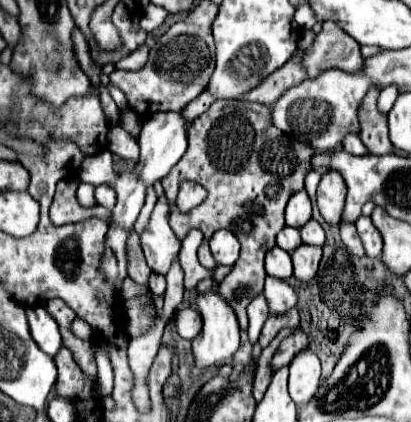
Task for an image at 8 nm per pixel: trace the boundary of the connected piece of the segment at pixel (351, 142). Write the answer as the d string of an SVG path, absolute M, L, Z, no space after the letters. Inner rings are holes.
M349 133L349 135L345 135L345 139L343 139L341 145L343 145L343 149L349 151L351 155L365 155L365 153L367 153L367 149L363 147L363 141L359 139L357 133Z

